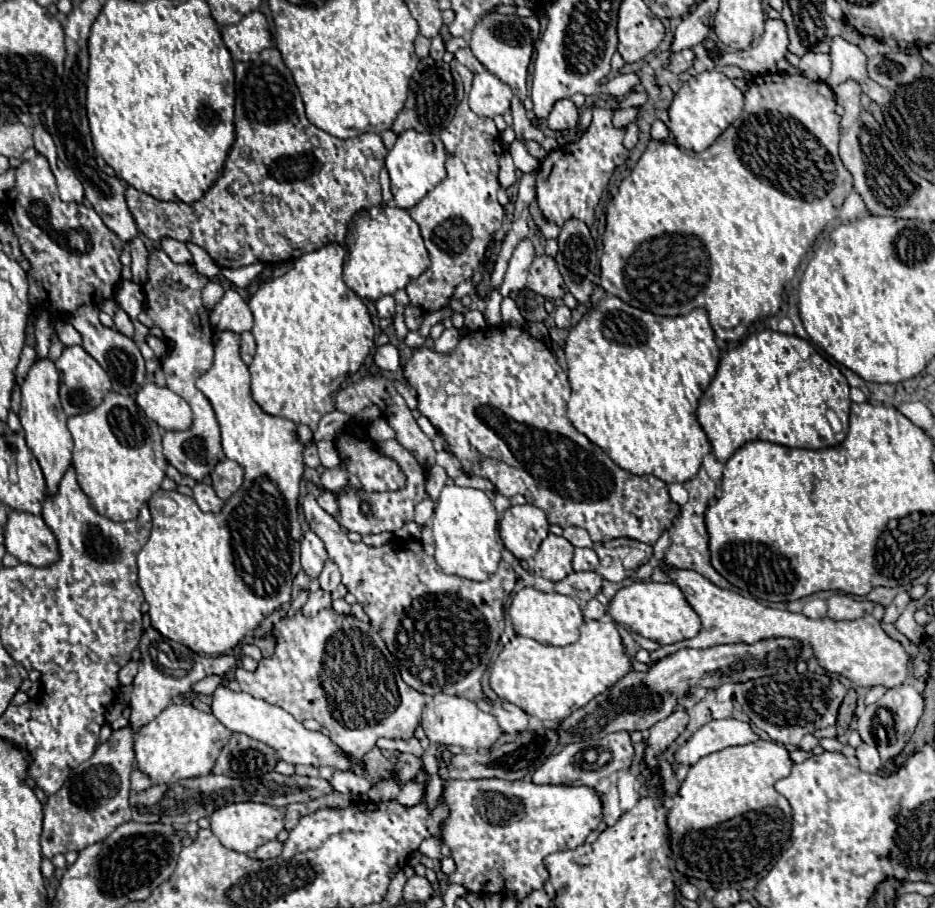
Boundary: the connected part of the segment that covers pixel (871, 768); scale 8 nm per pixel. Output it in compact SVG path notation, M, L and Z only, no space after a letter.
M861 744L857 748L857 760L859 760L859 768L863 772L877 772L881 768L879 752L877 752L877 748L873 748L869 744Z

